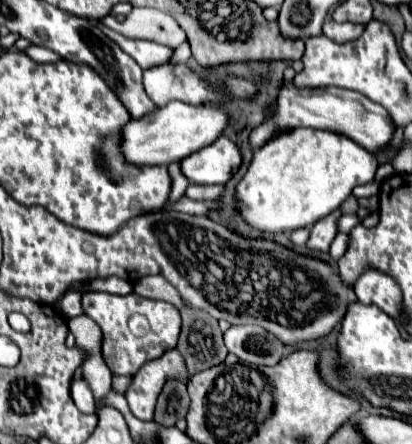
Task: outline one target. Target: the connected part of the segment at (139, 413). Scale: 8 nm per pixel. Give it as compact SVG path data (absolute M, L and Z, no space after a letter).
M177 349L163 353L163 357L155 361L147 361L137 375L134 375L125 391L131 413L141 421L151 421L157 395L163 385L170 379L188 383L189 375L185 369L185 359Z

